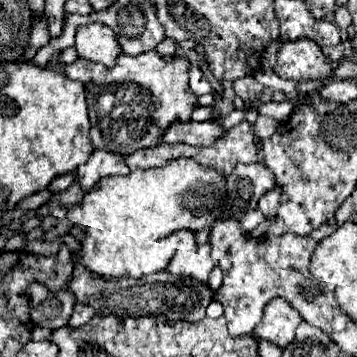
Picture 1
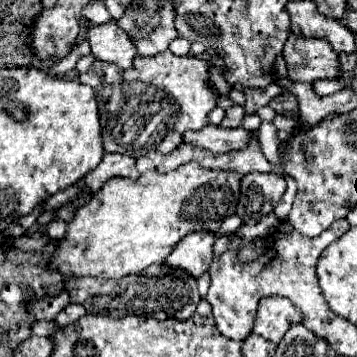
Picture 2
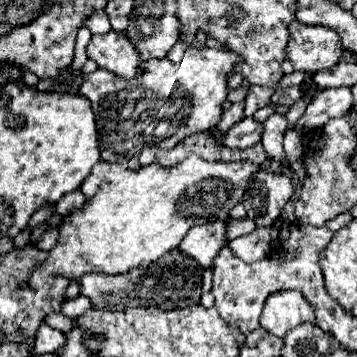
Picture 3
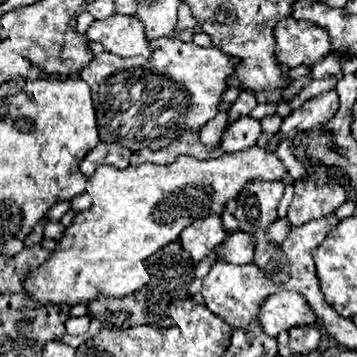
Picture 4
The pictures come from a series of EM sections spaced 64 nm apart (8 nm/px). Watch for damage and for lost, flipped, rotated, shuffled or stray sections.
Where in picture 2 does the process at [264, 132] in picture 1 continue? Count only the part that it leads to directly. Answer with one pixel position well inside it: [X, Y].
[286, 127]

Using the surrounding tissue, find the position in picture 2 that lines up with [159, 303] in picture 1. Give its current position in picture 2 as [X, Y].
[148, 300]

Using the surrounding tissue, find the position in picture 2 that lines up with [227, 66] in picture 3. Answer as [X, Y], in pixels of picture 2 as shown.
[223, 74]

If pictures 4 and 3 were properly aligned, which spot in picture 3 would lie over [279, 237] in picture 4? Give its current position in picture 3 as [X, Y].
[288, 239]

